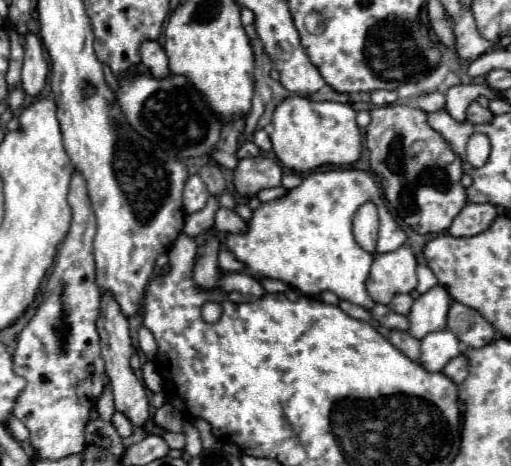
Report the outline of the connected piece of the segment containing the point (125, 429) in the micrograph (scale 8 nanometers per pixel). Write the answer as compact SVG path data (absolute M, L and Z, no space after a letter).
M114 412L114 416L112 416L112 426L116 428L116 432L118 432L122 438L130 436L132 430L134 430L132 422L130 422L124 414L120 414L120 412Z

